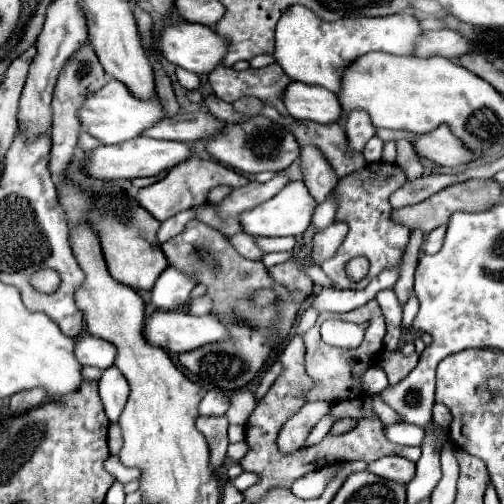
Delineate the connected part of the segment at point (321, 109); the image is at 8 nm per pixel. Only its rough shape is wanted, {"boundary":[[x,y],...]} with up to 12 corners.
{"boundary":[[290,82],[282,98],[298,120],[342,114],[336,94]]}

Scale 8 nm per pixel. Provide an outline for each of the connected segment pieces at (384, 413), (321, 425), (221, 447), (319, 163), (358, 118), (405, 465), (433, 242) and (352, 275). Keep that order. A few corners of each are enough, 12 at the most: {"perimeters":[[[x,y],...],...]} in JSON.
{"perimeters":[[[378,395],[371,396],[374,411],[384,428],[400,416]],[[324,416],[308,434],[302,448],[318,444],[332,428],[334,420]],[[198,416],[196,428],[210,448],[210,468],[220,472],[228,448],[226,416]],[[318,148],[300,150],[304,184],[322,202],[338,176]],[[350,112],[344,124],[348,154],[362,152],[374,136],[366,112]],[[384,456],[368,464],[368,472],[408,484],[414,462]],[[446,226],[426,236],[424,252],[436,254],[442,248]],[[355,257],[346,264],[350,279],[359,281],[369,270],[365,257]]]}

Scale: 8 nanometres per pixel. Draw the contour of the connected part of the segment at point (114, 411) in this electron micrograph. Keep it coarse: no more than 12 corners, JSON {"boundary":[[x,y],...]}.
{"boundary":[[110,366],[100,378],[100,398],[110,422],[128,400],[128,384]]}

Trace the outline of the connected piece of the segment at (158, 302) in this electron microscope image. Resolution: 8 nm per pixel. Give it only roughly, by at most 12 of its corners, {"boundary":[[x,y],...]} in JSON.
{"boundary":[[168,266],[150,290],[158,310],[178,310],[196,280]]}

